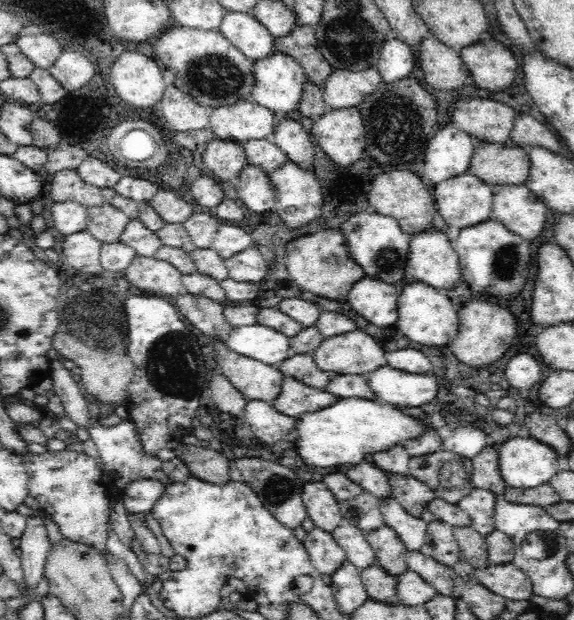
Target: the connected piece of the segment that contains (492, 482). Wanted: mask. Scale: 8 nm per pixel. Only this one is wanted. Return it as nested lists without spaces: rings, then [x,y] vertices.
[[[490,444],[471,459],[473,471],[470,482],[475,488],[485,488],[502,496],[508,484],[500,473],[498,445]]]

